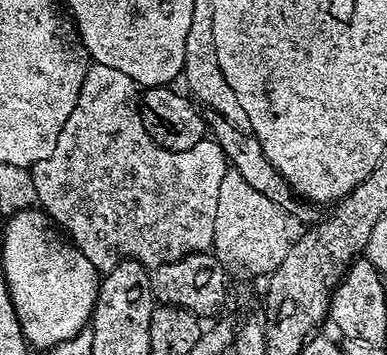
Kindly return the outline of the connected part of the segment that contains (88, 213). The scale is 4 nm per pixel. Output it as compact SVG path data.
M92 63L89 66L86 77L82 81L82 85L78 89L76 110L71 116L68 126L61 130L58 137L58 145L54 145L54 153L50 153L50 157L46 157L46 161L38 161L30 169L32 180L34 181L34 189L36 190L37 204L48 212L53 223L63 228L68 238L76 244L78 250L101 273L107 273L110 269L114 269L114 265L118 265L123 259L137 259L139 263L143 263L145 267L151 269L163 263L178 261L187 255L211 252L216 241L218 189L222 189L222 177L230 169L229 159L224 156L223 149L211 137L205 137L202 141L198 141L198 145L194 145L194 149L189 151L171 151L165 147L158 146L150 137L150 133L142 121L140 101L141 96L138 94L138 85L130 77L126 77L126 73L121 73L118 69L110 69L110 65Z

